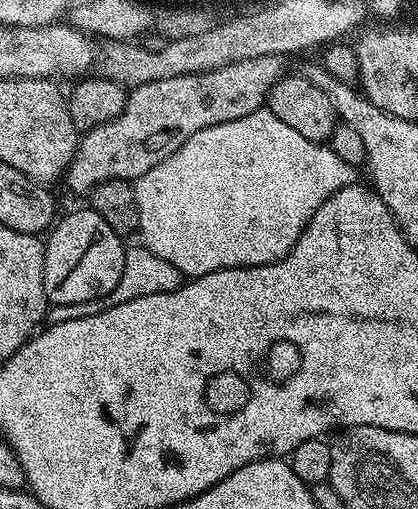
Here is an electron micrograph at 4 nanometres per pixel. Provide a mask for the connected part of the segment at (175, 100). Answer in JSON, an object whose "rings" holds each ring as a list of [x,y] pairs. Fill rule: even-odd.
{"rings":[[[282,56],[246,58],[246,62],[234,62],[218,70],[139,84],[129,91],[126,106],[114,122],[106,122],[106,126],[98,126],[79,137],[76,156],[66,173],[69,190],[88,194],[107,180],[135,182],[146,170],[170,158],[198,130],[254,114],[265,107],[268,91],[285,75],[284,64],[286,60]]]}

